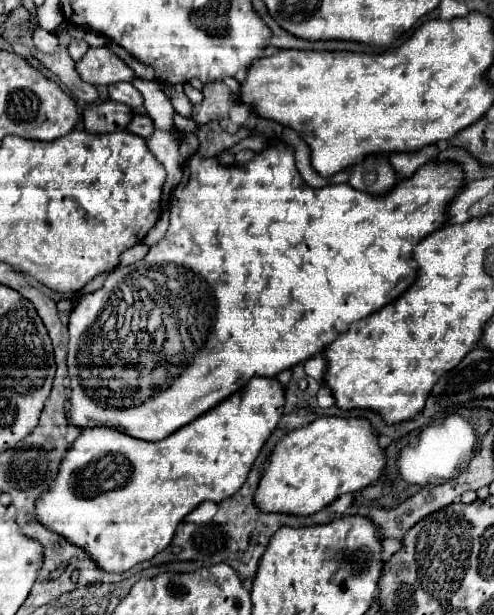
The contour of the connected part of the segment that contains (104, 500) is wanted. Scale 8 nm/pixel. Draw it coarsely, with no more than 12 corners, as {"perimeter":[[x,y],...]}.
{"perimeter":[[255,377],[157,443],[85,429],[35,501],[99,569],[245,483],[283,415]]}

